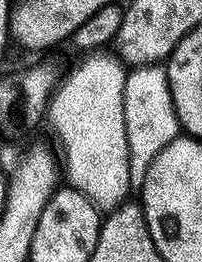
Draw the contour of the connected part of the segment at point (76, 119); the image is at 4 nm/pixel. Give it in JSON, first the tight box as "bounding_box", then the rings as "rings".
{"bounding_box":[46,57,134,211],"rings":[[[104,57],[100,61],[100,69],[76,69],[68,78],[59,82],[58,88],[53,92],[52,100],[48,103],[46,110],[47,124],[52,124],[52,129],[56,132],[56,137],[60,140],[60,145],[64,148],[64,157],[62,153],[62,173],[66,178],[67,184],[71,188],[78,190],[82,195],[86,195],[86,199],[90,199],[93,205],[101,211],[111,211],[124,204],[129,200],[130,193],[128,188],[134,185],[132,179],[132,160],[130,159],[130,151],[128,150],[128,139],[126,137],[126,119],[124,118],[124,78],[126,76],[126,69],[119,60]]]}

